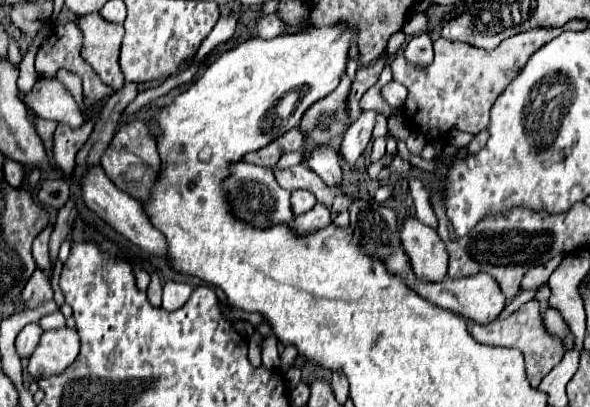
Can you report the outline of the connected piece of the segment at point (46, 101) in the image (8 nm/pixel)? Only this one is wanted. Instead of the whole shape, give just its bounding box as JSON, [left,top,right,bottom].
[18,79,84,129]

